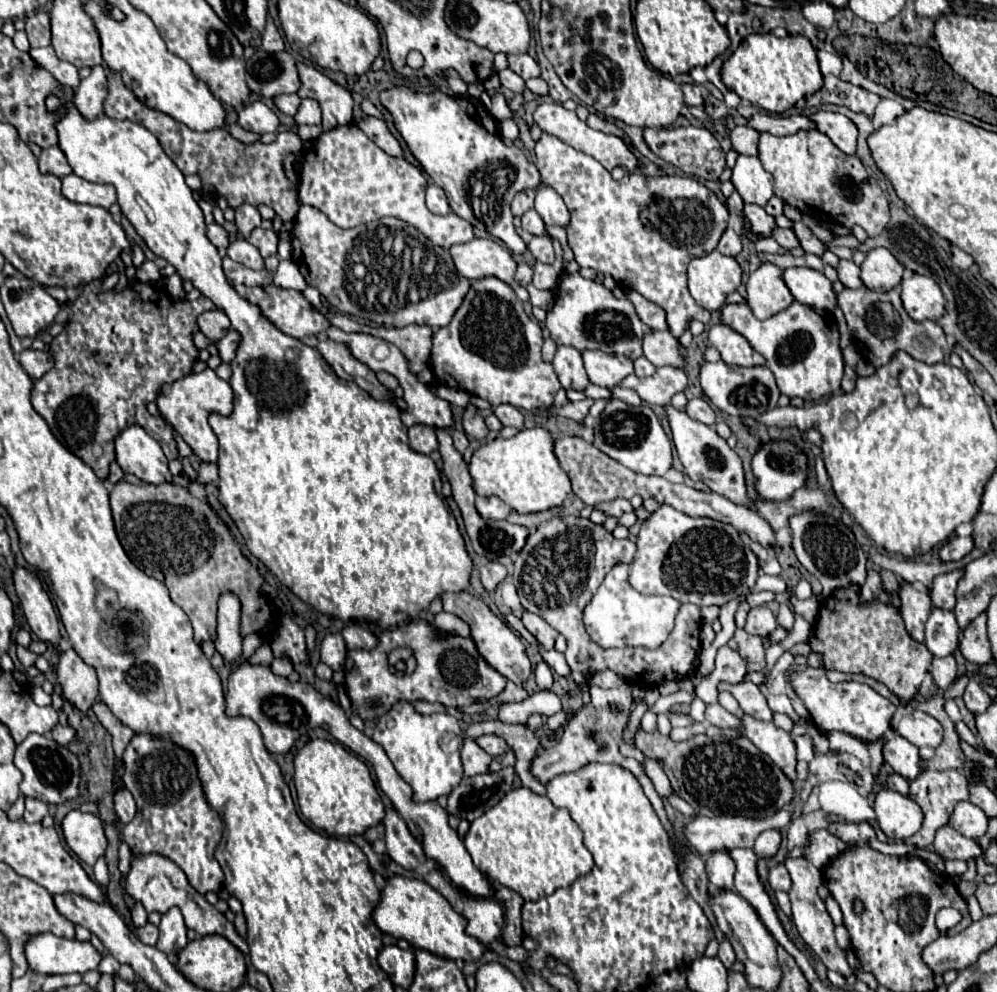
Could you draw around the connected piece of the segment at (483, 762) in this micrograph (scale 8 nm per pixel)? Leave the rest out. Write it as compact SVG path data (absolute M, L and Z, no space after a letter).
M464 738L462 746L462 762L464 762L464 774L466 776L476 776L476 774L486 774L488 764L492 762L492 756L488 756L474 738Z

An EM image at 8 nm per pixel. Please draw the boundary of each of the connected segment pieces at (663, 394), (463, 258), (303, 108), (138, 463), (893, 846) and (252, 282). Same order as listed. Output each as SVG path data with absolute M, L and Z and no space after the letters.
M662 366L646 378L636 378L634 374L630 374L620 382L620 386L638 392L640 398L650 406L662 406L668 404L676 392L682 392L686 388L686 374L680 368Z
M472 238L464 244L450 248L458 272L470 280L496 276L506 284L514 284L516 262L508 248L500 246L490 238Z
M304 98L298 106L298 112L294 116L296 124L316 124L320 126L320 104L312 98Z
M130 424L116 438L116 462L124 472L148 484L162 484L168 476L168 458L160 444L138 424Z
M877 838L870 841L870 847L882 852L883 854L904 856L916 848L915 845L905 842L882 843Z
M228 256L222 258L222 270L232 284L244 284L244 286L270 286L272 284L272 274L268 270L250 270L230 260Z

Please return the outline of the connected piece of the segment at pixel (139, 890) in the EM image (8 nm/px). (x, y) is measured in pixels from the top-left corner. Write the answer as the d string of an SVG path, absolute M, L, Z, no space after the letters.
M146 854L146 858L134 858L132 856L132 868L130 874L126 878L126 892L138 900L146 912L160 912L166 914L170 908L180 908L184 922L190 930L194 930L200 936L206 934L220 934L226 936L240 952L248 954L248 944L238 936L236 928L228 922L228 930L226 930L226 918L222 912L218 912L212 904L208 904L188 882L186 874L182 874L182 868L174 862L170 862L168 858L162 858L160 854Z

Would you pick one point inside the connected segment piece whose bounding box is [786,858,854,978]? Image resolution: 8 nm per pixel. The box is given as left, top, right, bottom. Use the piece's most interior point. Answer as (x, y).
(810, 917)

